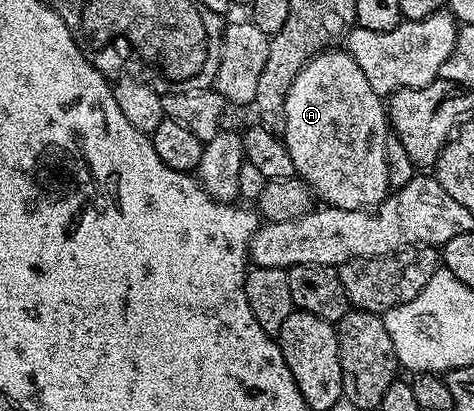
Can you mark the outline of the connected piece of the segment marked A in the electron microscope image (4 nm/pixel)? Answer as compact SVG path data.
M328 50L320 52L318 56L313 57L309 63L297 74L297 78L293 82L293 86L287 95L285 102L285 130L281 134L284 144L287 145L289 154L293 157L293 166L300 180L307 183L312 193L316 197L319 196L324 205L340 208L341 210L349 210L350 212L366 212L368 210L378 209L379 205L387 199L389 195L389 185L387 183L387 163L385 162L385 150L387 149L387 141L389 139L389 121L387 119L387 110L385 107L384 97L377 94L377 90L373 90L373 86L369 86L369 78L365 78L365 73L361 71L361 66L357 66L357 62L353 62L353 58L345 50Z

